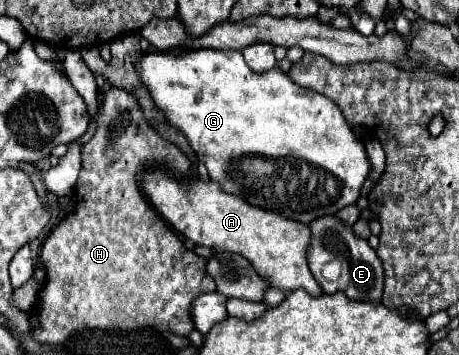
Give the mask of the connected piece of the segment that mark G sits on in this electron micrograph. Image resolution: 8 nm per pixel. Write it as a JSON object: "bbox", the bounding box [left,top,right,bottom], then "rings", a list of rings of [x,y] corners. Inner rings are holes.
{"bbox":[135,49,369,223],"rings":[[[191,49],[191,51],[183,51],[183,53],[143,53],[141,57],[137,57],[135,61],[135,71],[139,75],[139,79],[143,81],[143,85],[149,89],[149,95],[155,103],[155,107],[163,113],[165,117],[165,123],[173,129],[177,129],[181,135],[185,135],[185,139],[189,141],[191,149],[195,151],[195,155],[199,157],[201,163],[205,163],[207,171],[209,171],[209,177],[211,181],[219,183],[219,187],[225,191],[225,193],[231,193],[231,195],[241,195],[247,203],[251,203],[253,207],[259,207],[259,209],[267,209],[267,211],[273,211],[273,213],[281,213],[283,217],[287,219],[295,219],[295,221],[303,221],[303,223],[311,223],[313,219],[317,217],[323,217],[323,215],[333,215],[335,211],[347,207],[347,205],[353,205],[357,199],[359,199],[359,189],[363,185],[363,181],[367,179],[367,173],[369,173],[369,161],[367,161],[367,155],[365,155],[365,147],[361,141],[357,141],[357,137],[353,135],[351,127],[345,123],[343,119],[343,113],[339,111],[339,107],[319,95],[317,91],[311,91],[311,89],[303,89],[299,85],[295,85],[283,71],[279,71],[277,67],[267,71],[267,73],[255,73],[247,67],[241,51],[211,51],[211,49]],[[249,159],[261,159],[263,163],[263,175],[249,175],[247,173],[247,167],[245,163]]]}

